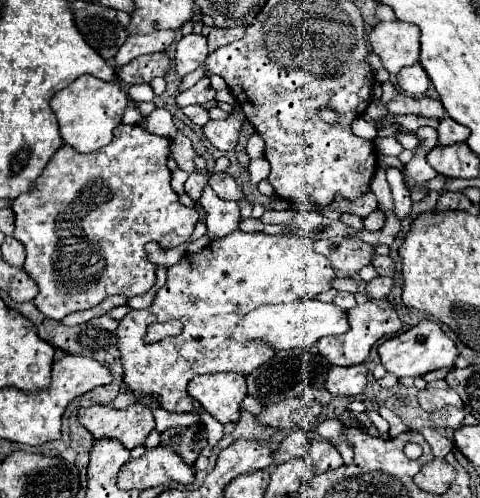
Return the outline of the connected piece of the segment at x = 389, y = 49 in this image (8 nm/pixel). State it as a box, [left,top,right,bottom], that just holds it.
[368,20,420,74]

